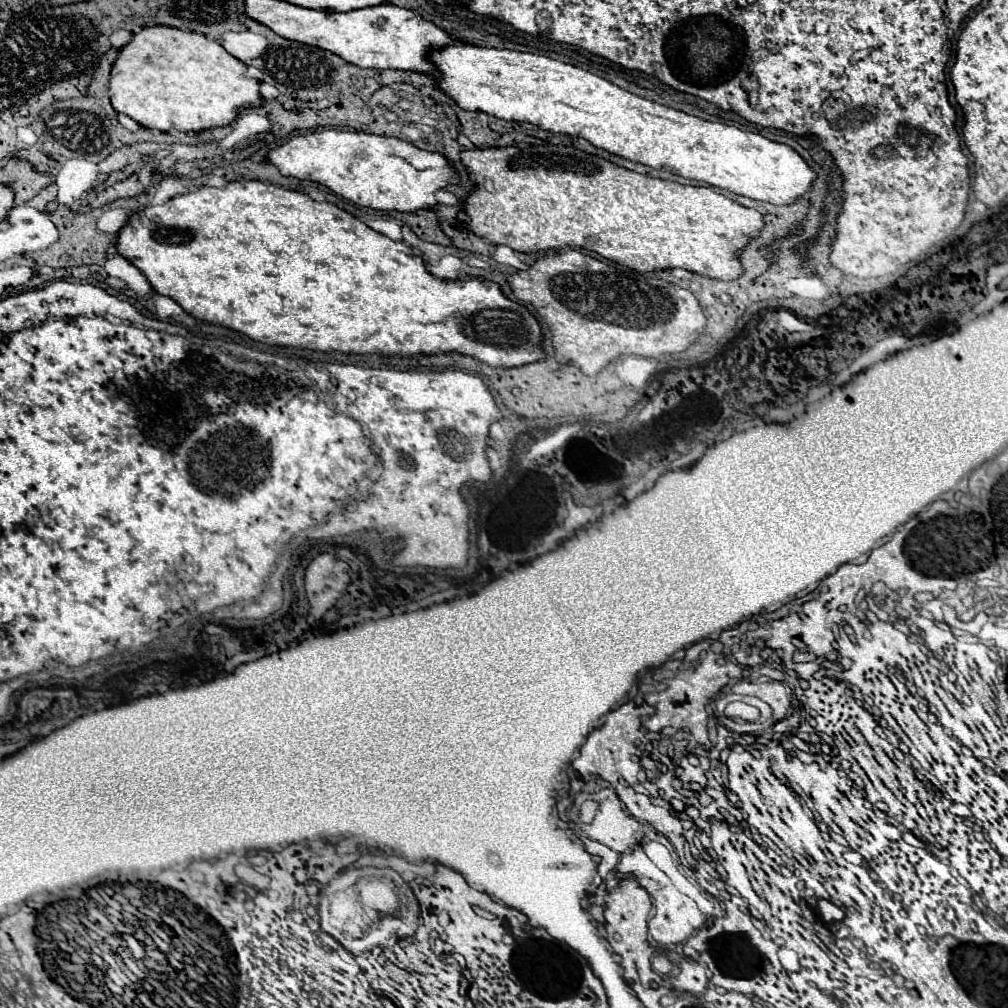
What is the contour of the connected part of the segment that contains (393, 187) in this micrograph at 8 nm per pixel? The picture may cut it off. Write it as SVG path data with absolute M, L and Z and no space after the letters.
M316 130L294 136L290 142L270 150L268 162L284 176L318 182L358 206L388 212L430 210L438 204L436 190L448 184L460 184L452 162L444 154L416 148L400 138L356 130Z

